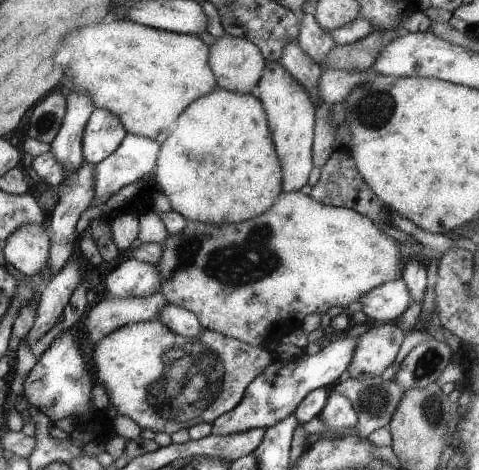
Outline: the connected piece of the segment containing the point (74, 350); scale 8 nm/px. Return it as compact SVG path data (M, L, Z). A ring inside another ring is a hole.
M82 325L68 328L58 334L48 348L41 354L35 366L26 375L24 397L26 401L46 414L52 422L62 418L72 418L76 428L88 432L96 445L104 444L113 437L112 418L106 412L98 411L92 404L92 390L94 390L94 376L86 366L86 358L80 350L84 343Z

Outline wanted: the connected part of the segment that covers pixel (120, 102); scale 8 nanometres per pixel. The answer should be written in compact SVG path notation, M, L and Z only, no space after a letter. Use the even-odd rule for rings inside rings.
M112 17L74 30L62 41L54 61L68 66L68 74L64 75L62 91L82 90L92 94L95 108L104 108L116 114L130 134L146 136L163 143L176 130L179 117L184 110L199 98L218 90L218 82L208 62L210 46L199 36L178 34L155 29L131 20L116 20Z

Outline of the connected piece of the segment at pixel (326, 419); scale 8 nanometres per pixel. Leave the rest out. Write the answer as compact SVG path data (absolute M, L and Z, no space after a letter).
M334 392L328 395L328 404L324 406L319 417L324 422L326 430L318 432L318 434L309 434L304 442L304 448L312 446L320 438L333 436L334 432L340 432L344 428L354 428L358 422L358 414L356 414L352 402L346 396L334 394Z

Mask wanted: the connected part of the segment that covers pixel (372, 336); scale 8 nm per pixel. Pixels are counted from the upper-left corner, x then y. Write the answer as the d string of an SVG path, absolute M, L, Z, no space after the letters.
M398 322L383 323L360 336L355 356L347 368L352 378L380 377L382 372L394 363L398 348L406 336L398 325Z

